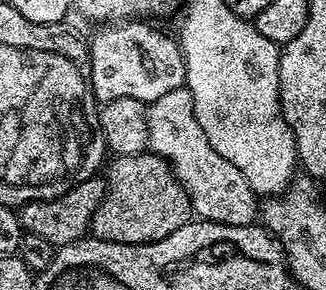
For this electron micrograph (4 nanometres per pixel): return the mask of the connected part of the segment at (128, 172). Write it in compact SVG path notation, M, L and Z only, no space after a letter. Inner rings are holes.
M144 151L116 156L111 170L105 173L107 194L91 220L90 236L98 241L126 245L144 245L165 235L173 235L192 216L191 200L163 157Z

